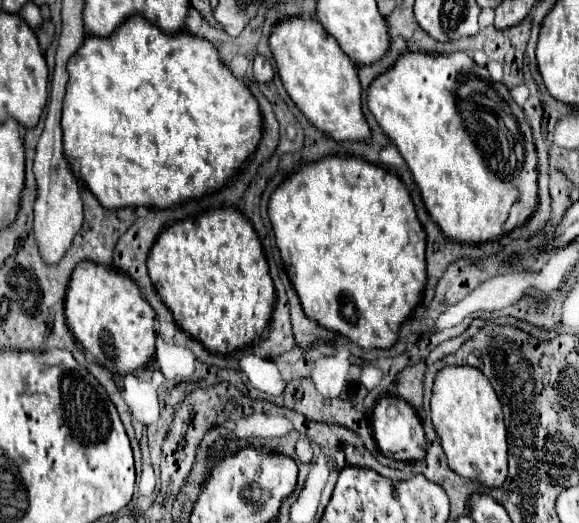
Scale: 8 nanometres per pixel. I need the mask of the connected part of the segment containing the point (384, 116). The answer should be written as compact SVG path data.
M405 52L405 54L401 54L397 58L397 62L389 70L385 70L381 76L377 76L377 80L373 80L373 84L369 86L367 106L369 106L371 114L375 116L375 120L379 122L379 126L383 128L383 132L399 148L401 156L405 158L413 178L421 190L423 204L425 204L429 216L433 218L433 222L441 228L441 232L447 238L453 238L457 242L475 242L475 244L487 242L487 240L499 238L501 234L507 234L513 228L525 224L531 218L531 214L535 212L535 208L537 208L537 154L535 154L535 144L533 144L531 128L525 120L525 114L509 96L507 86L501 82L495 82L491 78L487 66L475 64L465 52L455 52L455 58L445 56L445 54L437 54L433 58L433 54L429 54L429 52Z

